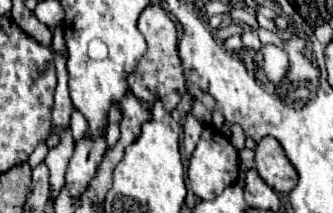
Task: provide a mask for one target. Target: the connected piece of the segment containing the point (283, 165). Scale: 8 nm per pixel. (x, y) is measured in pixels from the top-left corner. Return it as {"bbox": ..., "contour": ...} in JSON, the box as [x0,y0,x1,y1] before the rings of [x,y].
{"bbox":[256,137,298,193],"contour":[[[264,137],[256,145],[256,169],[260,177],[278,193],[290,193],[298,183],[298,173],[284,155],[282,145],[274,137]]]}

